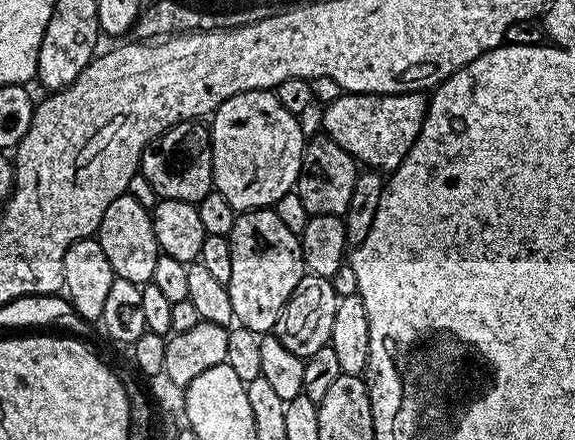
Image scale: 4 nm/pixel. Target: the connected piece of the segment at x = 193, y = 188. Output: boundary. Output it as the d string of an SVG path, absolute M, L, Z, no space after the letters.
M204 121L180 122L173 126L141 153L139 173L147 176L147 184L158 199L170 198L184 202L198 202L213 185L213 135Z

